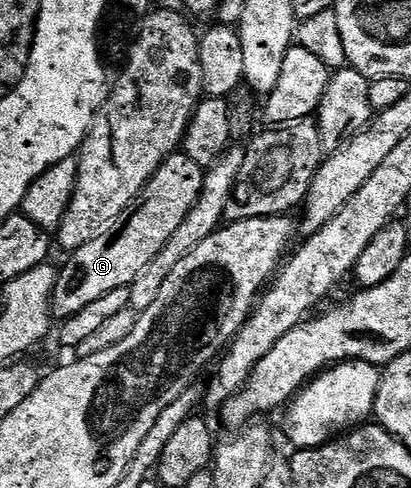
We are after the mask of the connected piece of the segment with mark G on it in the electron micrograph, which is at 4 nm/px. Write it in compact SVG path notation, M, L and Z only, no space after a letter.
M184 151L170 155L161 164L159 171L149 180L149 184L145 186L143 200L124 218L120 228L107 237L100 237L83 247L72 250L70 257L73 258L66 263L65 269L63 265L60 270L57 290L53 293L56 316L61 319L71 318L91 303L95 303L97 299L103 299L111 291L130 288L135 281L139 280L150 263L169 246L170 239L181 230L182 223L189 218L193 208L201 200L201 194L204 193L206 187L205 175L206 170L203 166L195 163L195 159L191 159Z

